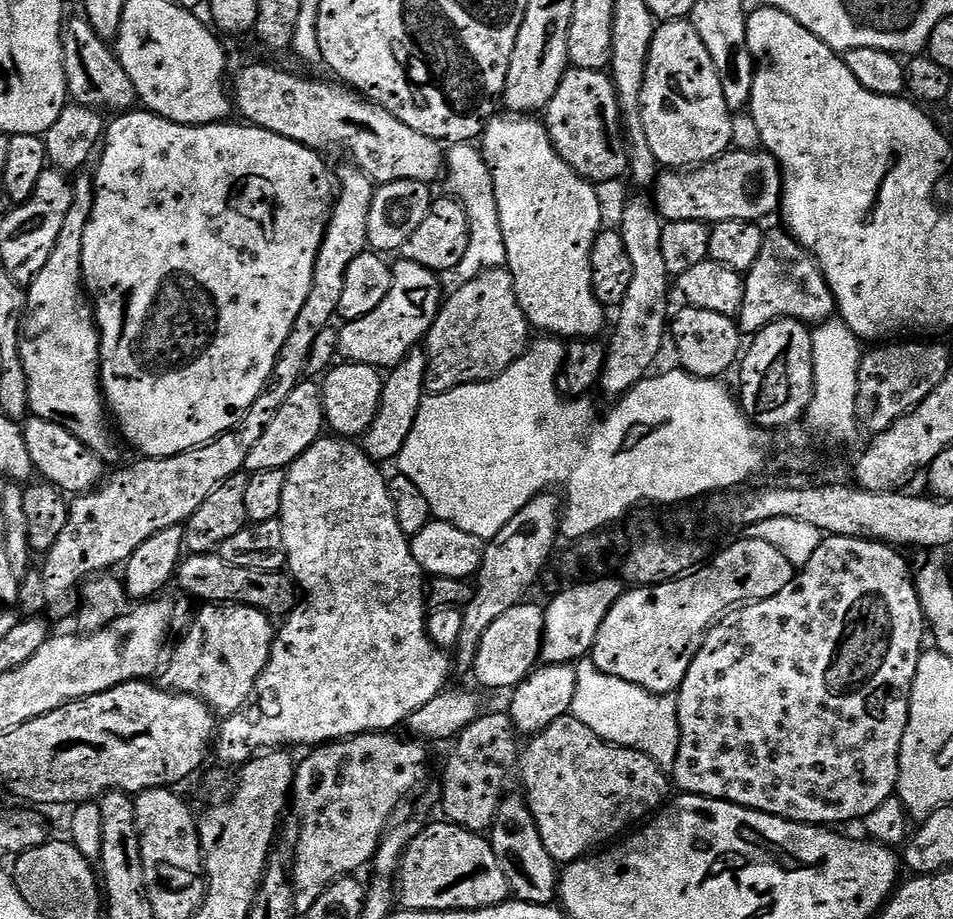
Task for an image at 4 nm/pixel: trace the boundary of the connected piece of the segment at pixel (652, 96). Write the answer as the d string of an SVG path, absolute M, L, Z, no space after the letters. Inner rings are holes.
M691 19L666 20L657 27L642 82L640 117L650 154L664 170L688 170L707 164L733 147L733 113L726 106L714 58L710 58L706 42L698 38Z

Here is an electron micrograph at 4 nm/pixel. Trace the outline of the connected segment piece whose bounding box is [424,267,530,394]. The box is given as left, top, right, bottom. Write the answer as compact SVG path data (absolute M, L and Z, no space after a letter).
M507 267L486 270L478 274L478 278L463 281L460 289L452 297L445 299L440 306L440 313L436 315L435 322L430 326L426 337L425 393L449 392L464 383L460 381L460 364L464 364L464 354L468 356L478 348L478 338L486 338L486 342L498 342L500 328L506 328L504 338L510 346L521 350L520 342L530 342L530 325L524 317L522 306L518 306L518 298L514 290L512 275Z

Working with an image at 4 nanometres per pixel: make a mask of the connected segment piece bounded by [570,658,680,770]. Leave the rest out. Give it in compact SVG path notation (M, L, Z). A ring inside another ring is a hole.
M590 658L579 661L575 667L577 685L571 715L576 716L578 722L590 726L590 730L594 730L594 734L598 734L607 744L617 744L620 748L636 748L650 758L654 758L658 767L670 770L678 758L678 746L680 745L680 723L675 699L672 696L655 696L642 686L634 686L617 676L608 676L602 670L598 670L596 663Z

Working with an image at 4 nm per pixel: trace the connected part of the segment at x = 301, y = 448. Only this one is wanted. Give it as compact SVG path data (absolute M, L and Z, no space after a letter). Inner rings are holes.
M305 378L290 393L290 398L279 408L278 414L274 414L270 426L266 426L262 438L250 450L244 463L244 472L251 474L262 470L287 470L310 446L314 446L316 440L321 439L326 432L324 419L324 389L315 379Z

